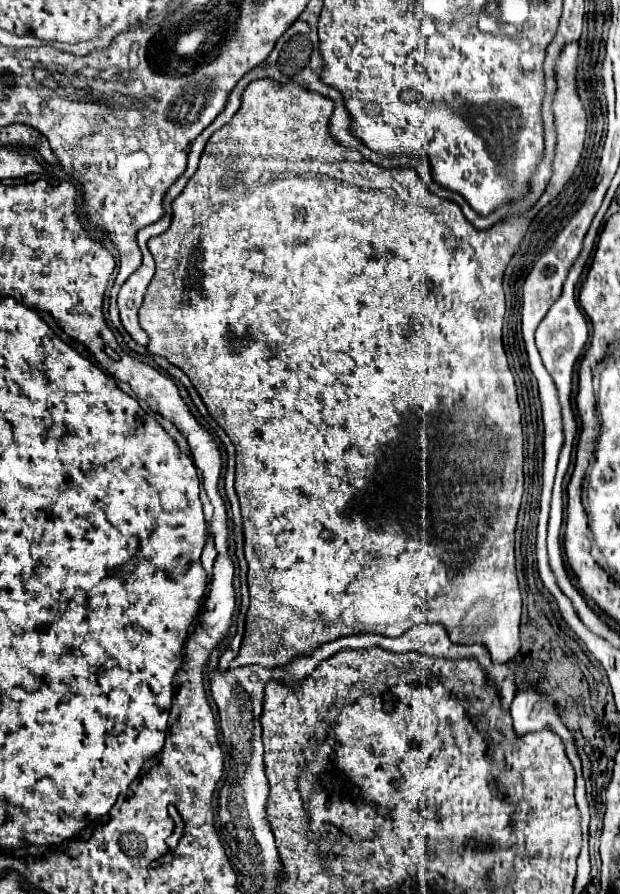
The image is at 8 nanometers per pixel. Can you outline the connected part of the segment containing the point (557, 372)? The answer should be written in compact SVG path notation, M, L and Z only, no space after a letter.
M584 241L580 259L576 259L576 263L570 267L568 271L568 279L564 281L564 291L560 293L560 299L556 299L556 303L550 307L550 311L546 313L546 317L542 319L542 323L536 329L536 347L540 351L542 363L546 367L546 371L552 375L556 389L558 389L558 399L560 399L560 407L562 407L562 415L564 415L564 445L560 453L572 453L574 441L576 441L576 419L574 419L574 411L570 405L570 385L572 385L572 371L574 371L574 363L578 361L578 357L582 355L582 349L588 341L588 325L586 319L576 303L574 297L574 289L580 281L580 273L588 261L588 257L592 255L594 249L594 241Z

